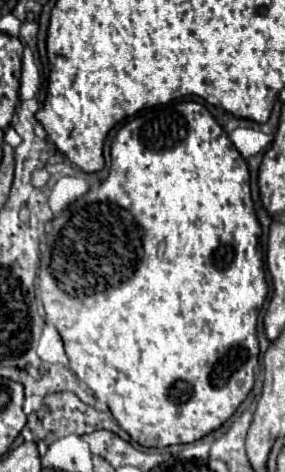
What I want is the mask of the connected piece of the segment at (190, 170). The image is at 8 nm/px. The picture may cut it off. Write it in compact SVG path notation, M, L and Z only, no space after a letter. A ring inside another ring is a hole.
M174 101L168 105L152 107L138 113L128 121L116 135L112 145L112 169L108 179L100 183L94 193L96 199L88 203L88 193L66 207L60 217L52 219L46 233L46 251L40 257L40 275L38 289L40 299L46 311L46 323L52 325L66 349L70 369L78 375L80 381L92 389L94 397L104 399L118 421L118 425L132 437L132 441L142 447L168 447L176 443L194 443L208 433L222 427L240 407L254 385L254 371L258 367L258 339L256 339L256 321L258 311L264 305L268 295L268 285L264 279L262 249L258 245L260 225L254 215L254 203L250 199L248 183L248 165L238 149L228 139L226 131L216 123L210 111L196 101Z

